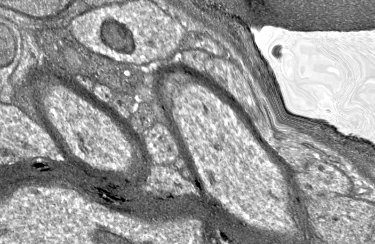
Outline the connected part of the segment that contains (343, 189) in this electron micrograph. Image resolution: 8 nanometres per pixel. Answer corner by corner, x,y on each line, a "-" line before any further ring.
312,161
298,171
290,171
292,183
303,197
323,195
351,195
348,176
324,161

